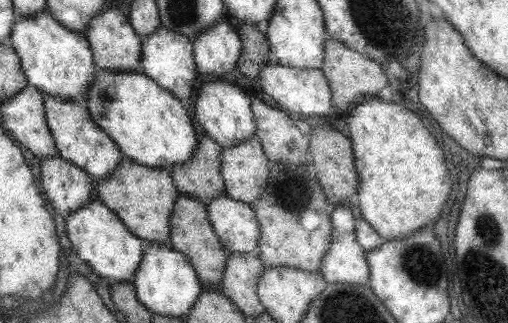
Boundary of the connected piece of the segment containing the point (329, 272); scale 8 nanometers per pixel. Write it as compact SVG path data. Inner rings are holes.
M342 204L332 209L331 248L328 248L323 264L320 264L319 273L326 284L366 285L371 278L367 254L354 240L354 218L350 208L342 208Z

